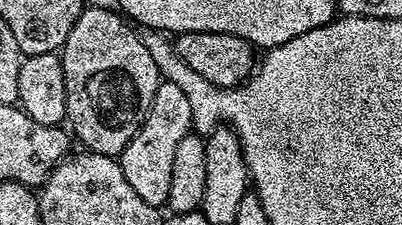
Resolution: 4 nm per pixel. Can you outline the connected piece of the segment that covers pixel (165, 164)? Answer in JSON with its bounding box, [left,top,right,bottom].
[118,81,193,208]

